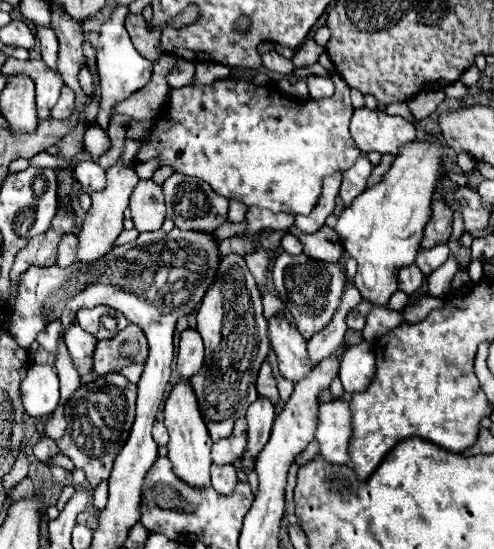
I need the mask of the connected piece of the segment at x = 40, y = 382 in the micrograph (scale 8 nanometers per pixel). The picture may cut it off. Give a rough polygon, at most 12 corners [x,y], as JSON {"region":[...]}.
{"region":[[32,364],[20,386],[32,418],[54,412],[60,382],[52,366]]}

